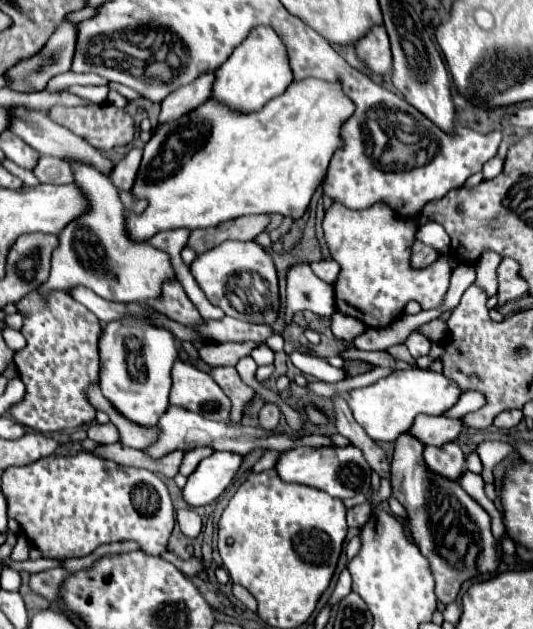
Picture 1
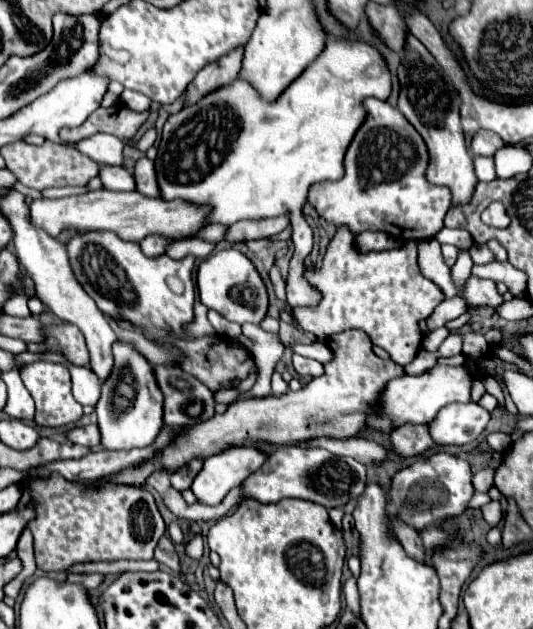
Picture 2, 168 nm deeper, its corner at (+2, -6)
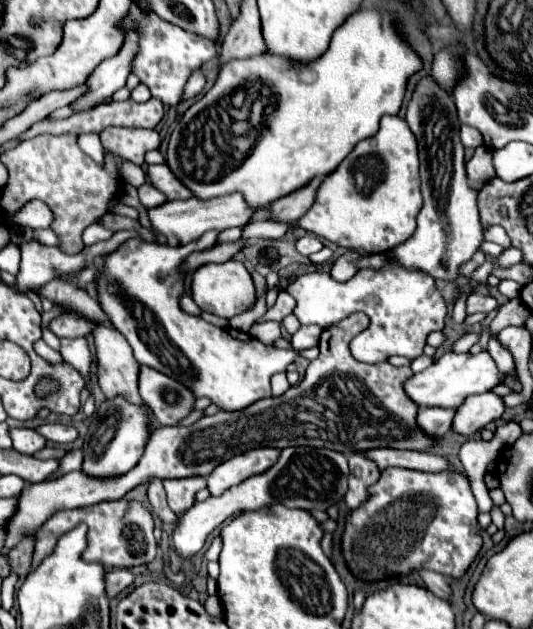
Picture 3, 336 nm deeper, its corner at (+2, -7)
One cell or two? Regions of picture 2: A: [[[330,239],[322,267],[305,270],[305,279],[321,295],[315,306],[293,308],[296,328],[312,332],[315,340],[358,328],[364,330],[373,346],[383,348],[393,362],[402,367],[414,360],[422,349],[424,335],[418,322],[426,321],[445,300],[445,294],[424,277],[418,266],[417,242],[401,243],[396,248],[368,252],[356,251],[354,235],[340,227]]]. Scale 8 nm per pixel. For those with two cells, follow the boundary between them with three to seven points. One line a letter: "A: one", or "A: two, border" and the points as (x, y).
A: one

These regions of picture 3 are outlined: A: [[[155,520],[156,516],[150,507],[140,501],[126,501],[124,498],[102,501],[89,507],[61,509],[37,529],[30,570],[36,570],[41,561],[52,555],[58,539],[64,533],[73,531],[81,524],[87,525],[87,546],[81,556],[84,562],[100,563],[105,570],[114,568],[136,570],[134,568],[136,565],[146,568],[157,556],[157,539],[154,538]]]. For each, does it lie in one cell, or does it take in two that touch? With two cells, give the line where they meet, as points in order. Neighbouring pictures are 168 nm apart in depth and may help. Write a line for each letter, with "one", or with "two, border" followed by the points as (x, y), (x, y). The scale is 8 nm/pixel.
A: one

